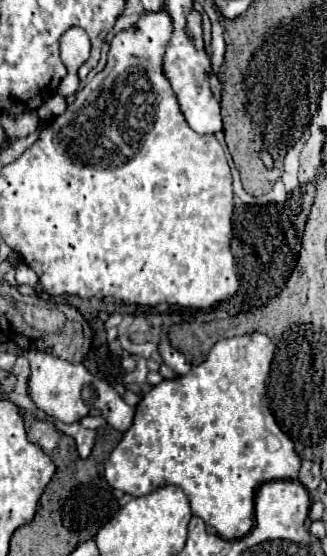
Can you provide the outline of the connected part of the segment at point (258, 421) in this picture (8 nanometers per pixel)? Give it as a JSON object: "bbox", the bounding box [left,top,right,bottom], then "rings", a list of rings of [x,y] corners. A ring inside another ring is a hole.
{"bbox":[106,334,300,540],"rings":[[[244,334],[244,336],[234,336],[234,338],[224,338],[218,340],[214,344],[214,348],[208,352],[206,360],[198,366],[192,366],[192,370],[184,376],[172,378],[172,380],[162,380],[160,384],[156,384],[136,406],[136,416],[134,422],[130,426],[130,430],[124,434],[124,438],[120,440],[120,444],[110,452],[108,460],[106,460],[106,480],[112,488],[118,488],[130,496],[144,496],[150,494],[152,490],[156,490],[158,486],[166,486],[166,484],[176,484],[184,490],[184,494],[188,496],[190,504],[192,504],[192,514],[202,518],[208,526],[212,526],[218,536],[226,538],[226,540],[238,540],[244,538],[252,526],[254,526],[254,496],[256,496],[256,488],[262,486],[268,480],[294,480],[298,478],[298,470],[300,470],[300,456],[294,450],[294,442],[282,432],[282,428],[276,424],[268,400],[266,400],[266,380],[268,380],[268,372],[270,372],[270,362],[274,358],[274,344],[266,334]]]}

